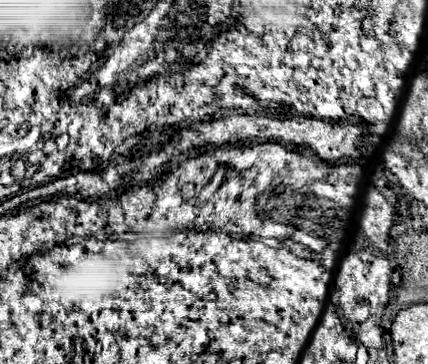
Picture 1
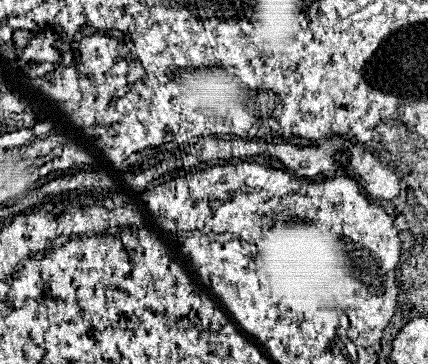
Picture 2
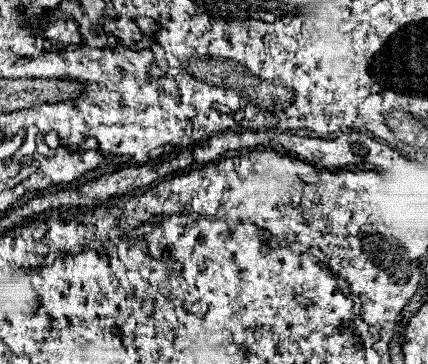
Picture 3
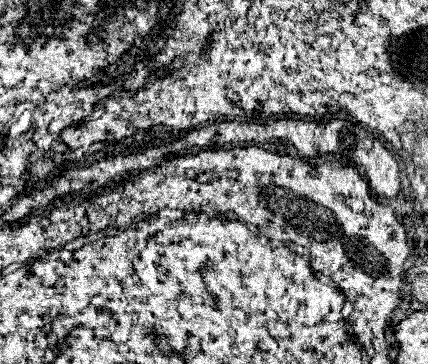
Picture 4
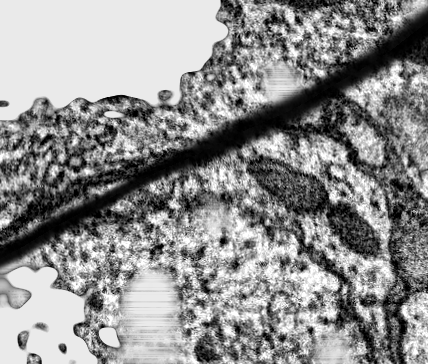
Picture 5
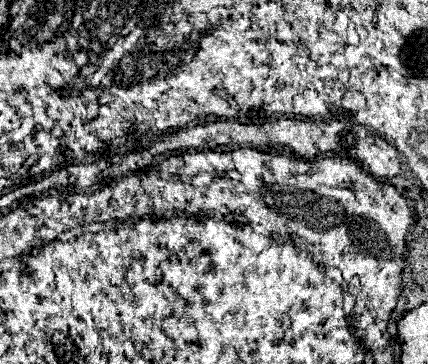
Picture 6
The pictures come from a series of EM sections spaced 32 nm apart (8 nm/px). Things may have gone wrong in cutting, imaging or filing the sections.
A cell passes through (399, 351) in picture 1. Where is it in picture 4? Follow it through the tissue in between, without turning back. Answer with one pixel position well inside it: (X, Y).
(421, 361)

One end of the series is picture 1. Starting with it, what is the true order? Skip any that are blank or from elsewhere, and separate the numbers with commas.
1, 6, 4, 5, 2, 3

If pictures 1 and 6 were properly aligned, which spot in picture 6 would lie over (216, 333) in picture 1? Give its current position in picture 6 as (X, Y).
(195, 346)

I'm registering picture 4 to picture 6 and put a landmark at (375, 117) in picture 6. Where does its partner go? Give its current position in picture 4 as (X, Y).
(370, 114)

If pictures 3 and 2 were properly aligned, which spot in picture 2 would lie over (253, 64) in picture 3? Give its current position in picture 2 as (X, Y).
(242, 71)

